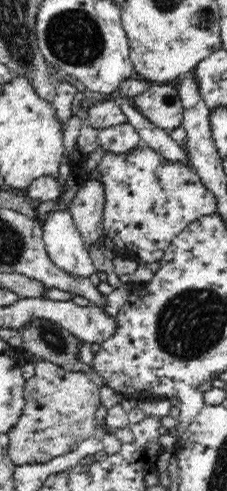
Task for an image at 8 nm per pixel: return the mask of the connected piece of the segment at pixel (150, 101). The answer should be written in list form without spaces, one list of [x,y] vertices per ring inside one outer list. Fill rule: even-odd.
[[[151,83],[144,93],[133,97],[133,102],[159,129],[172,133],[182,126],[183,105],[178,91],[170,85]]]

